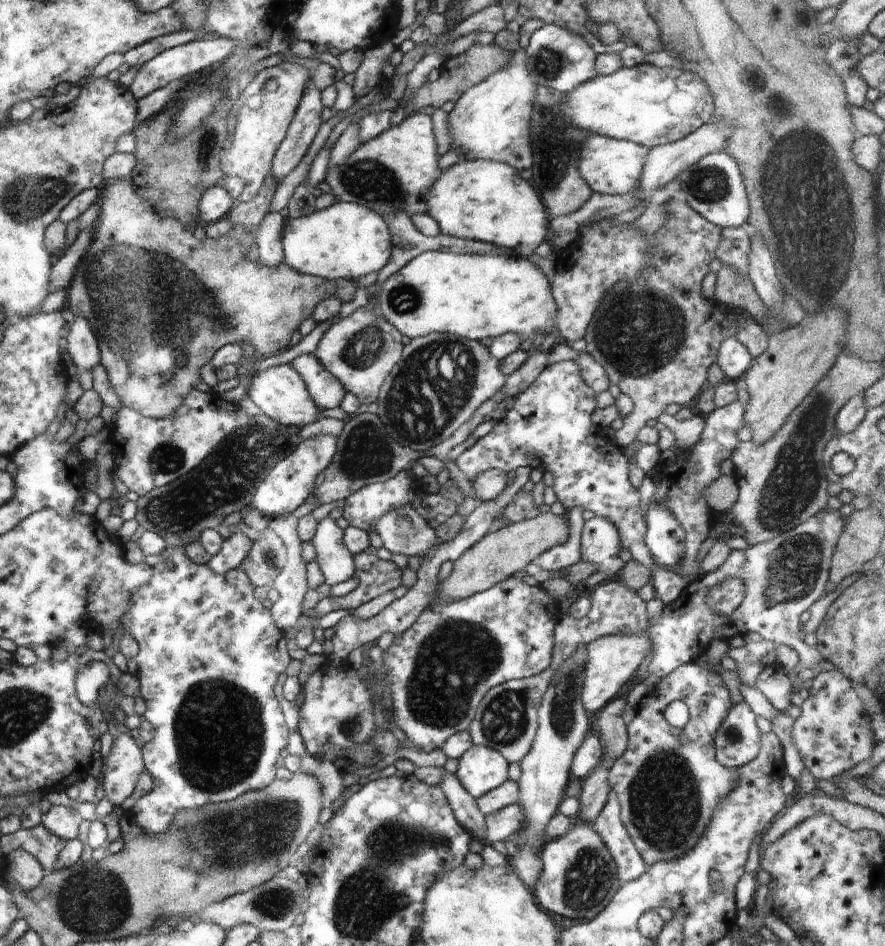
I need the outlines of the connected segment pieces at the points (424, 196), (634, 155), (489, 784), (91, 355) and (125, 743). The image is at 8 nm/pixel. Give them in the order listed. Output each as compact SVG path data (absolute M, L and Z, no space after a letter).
M415 111L408 114L402 122L391 125L376 138L361 143L342 164L336 164L334 168L328 167L324 180L338 200L348 203L356 202L360 206L372 209L382 217L390 216L398 210L404 210L410 216L424 214L428 212L428 192L443 172L443 169L438 166L441 157L438 156L436 149L430 116Z
M590 133L584 140L580 152L580 162L578 162L580 176L594 193L614 196L634 193L650 149L629 140L618 140L609 136L600 136L598 133Z
M473 744L459 758L455 775L460 784L478 799L509 779L508 765L500 752Z
M75 316L66 329L68 354L78 371L94 370L101 365L100 348L84 316Z
M119 731L109 755L104 759L102 769L102 786L110 804L120 807L132 796L138 777L144 769L141 747L128 731Z

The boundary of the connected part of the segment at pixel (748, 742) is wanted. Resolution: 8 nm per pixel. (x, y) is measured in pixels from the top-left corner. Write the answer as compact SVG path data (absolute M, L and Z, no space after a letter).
M746 701L735 704L720 724L715 748L717 759L726 768L740 768L760 752L756 716Z

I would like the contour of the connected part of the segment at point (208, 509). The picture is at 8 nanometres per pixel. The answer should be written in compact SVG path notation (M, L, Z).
M246 413L246 422L212 448L200 466L141 496L135 502L135 519L144 530L161 536L166 548L198 542L204 529L216 530L222 521L236 518L240 510L249 505L272 467L292 454L302 441L298 426L281 425L262 413L255 417Z

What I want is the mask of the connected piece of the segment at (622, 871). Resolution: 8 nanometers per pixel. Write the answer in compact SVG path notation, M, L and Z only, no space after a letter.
M612 790L608 794L602 812L591 827L610 851L621 883L636 880L647 871L647 864L642 860L636 845L620 820L620 802Z

